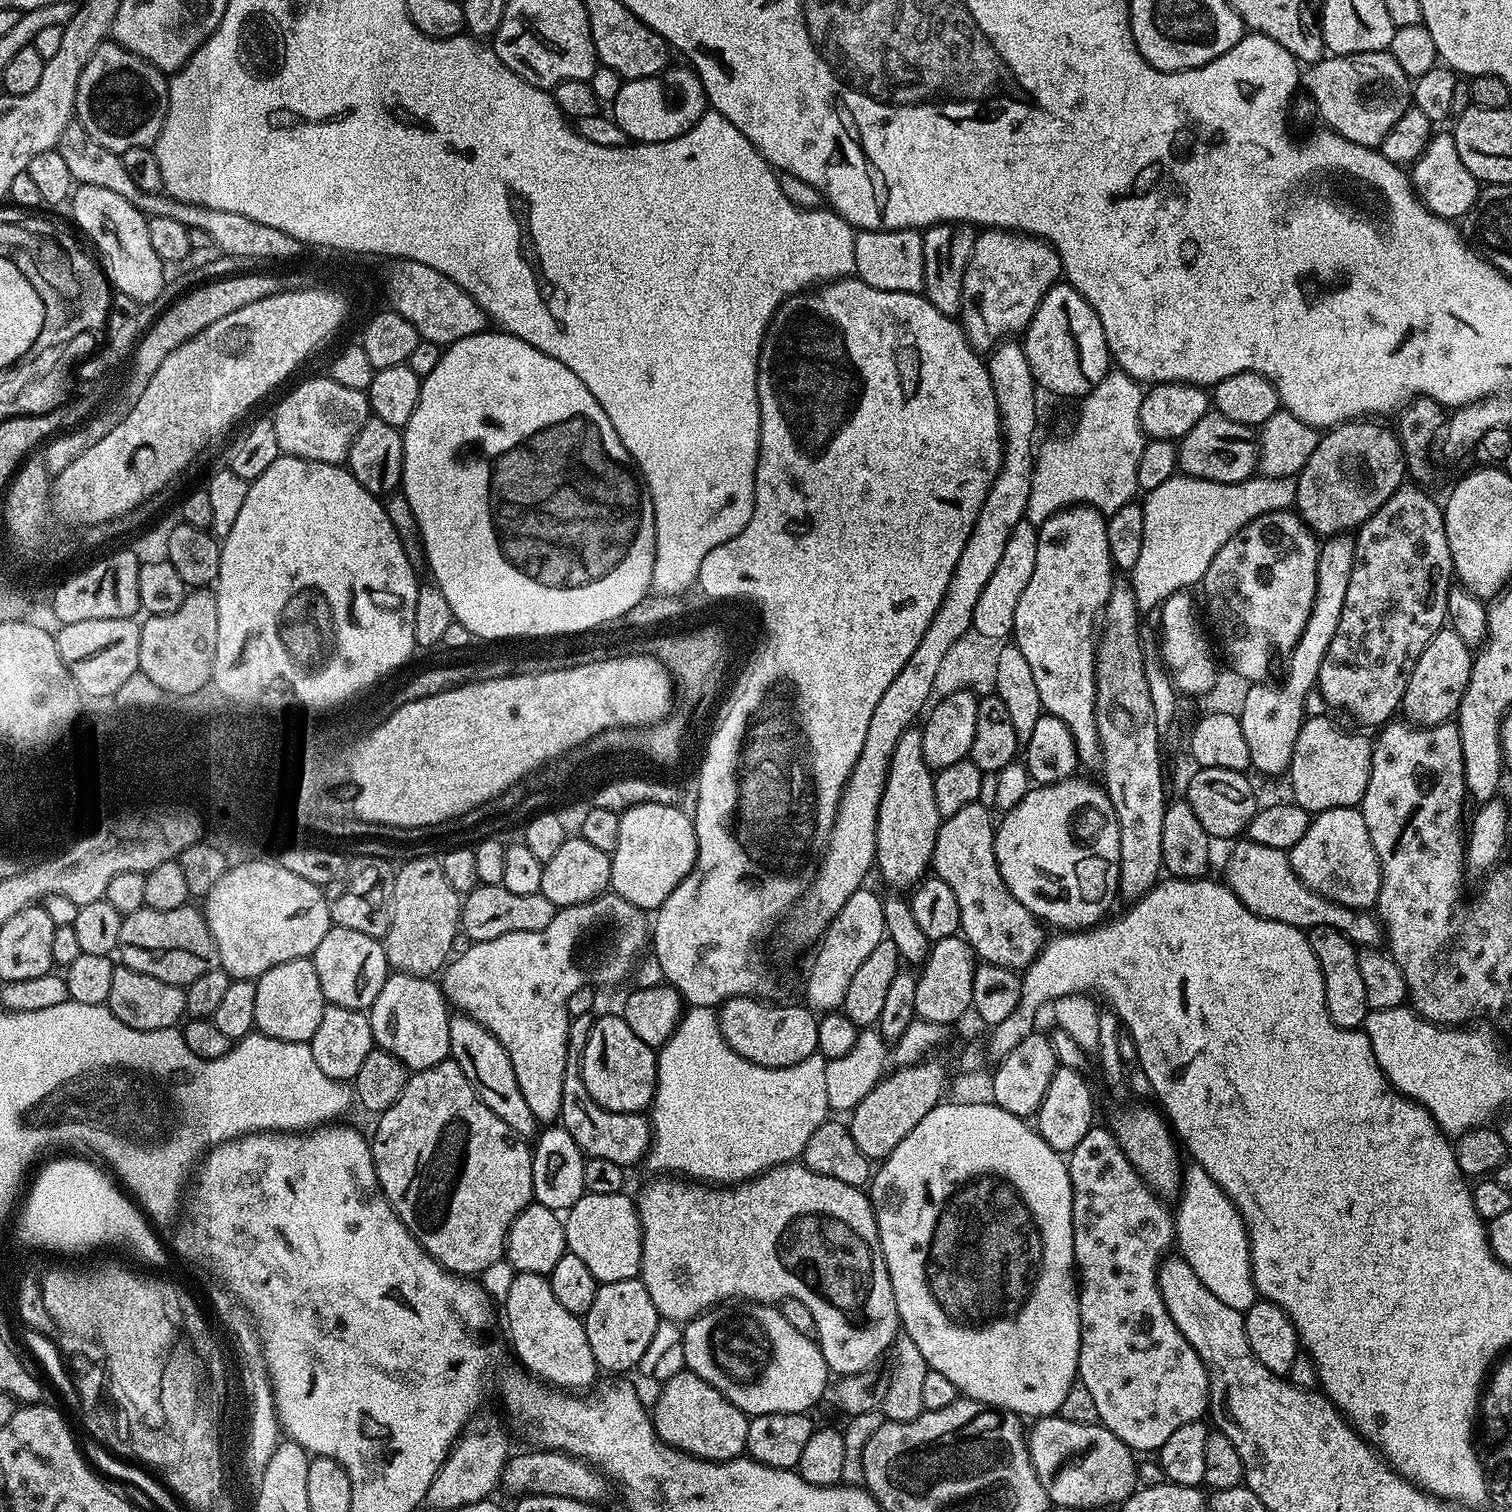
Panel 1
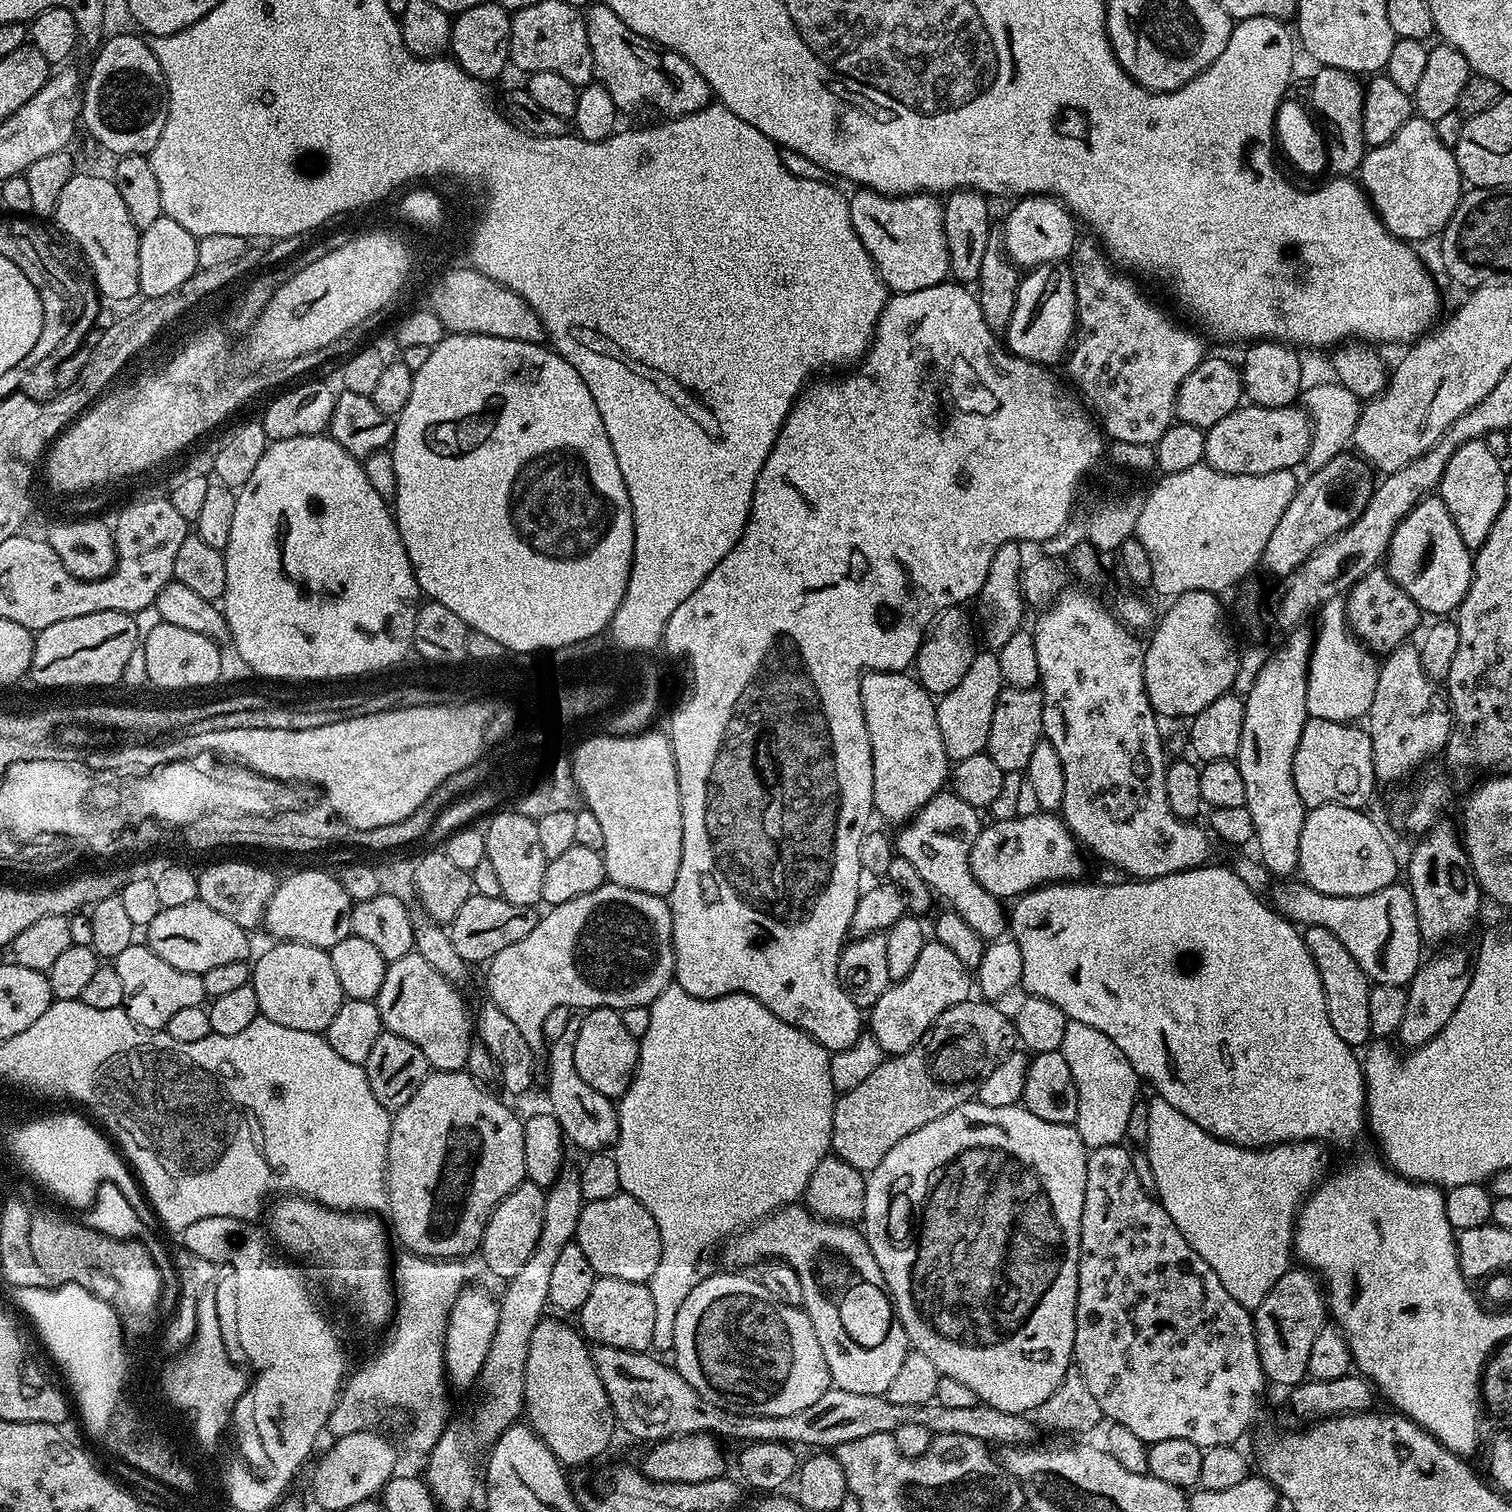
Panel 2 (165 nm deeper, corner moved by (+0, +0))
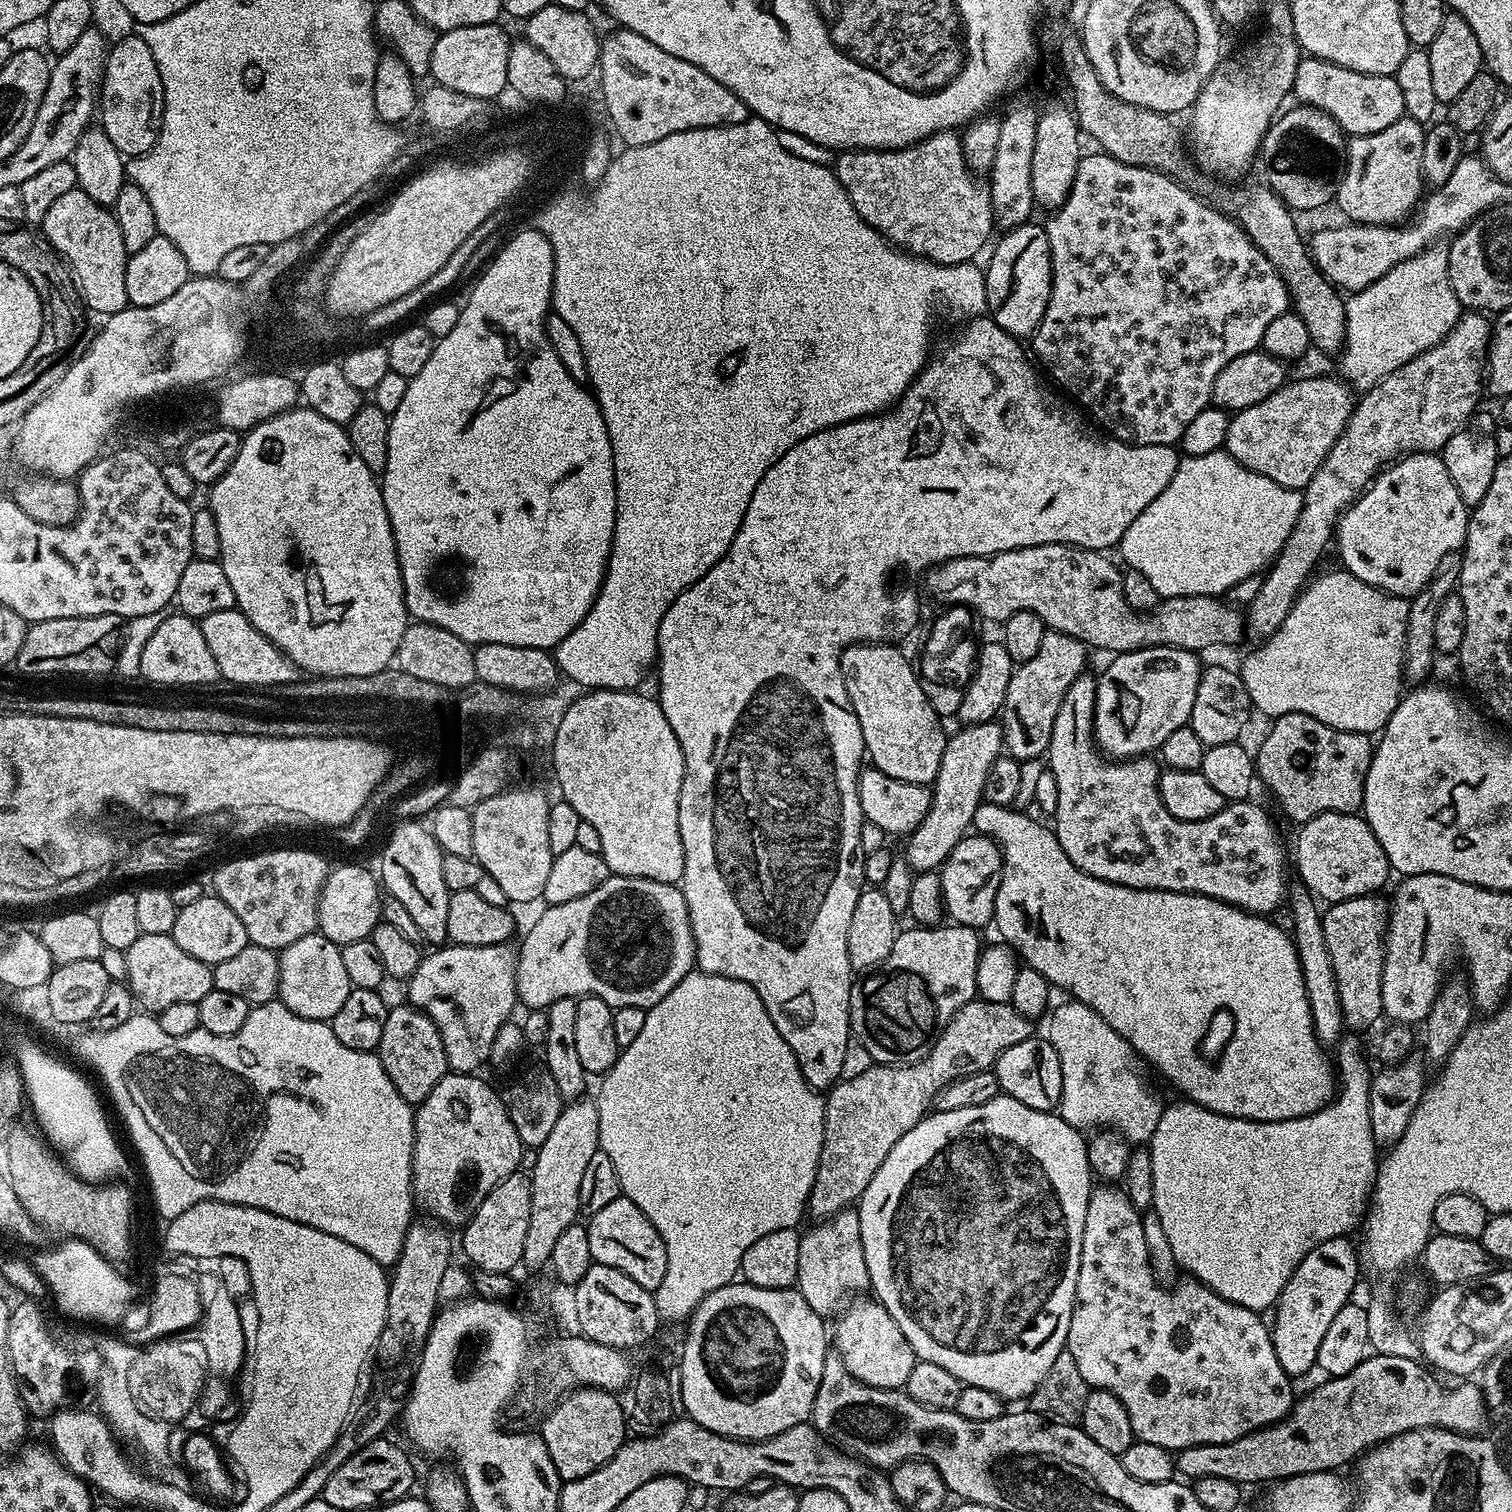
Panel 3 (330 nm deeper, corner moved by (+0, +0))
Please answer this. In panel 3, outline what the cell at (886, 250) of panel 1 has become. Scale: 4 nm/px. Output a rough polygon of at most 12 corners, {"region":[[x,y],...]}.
{"region":[[955,131],[834,171],[889,244],[966,264],[994,232]]}

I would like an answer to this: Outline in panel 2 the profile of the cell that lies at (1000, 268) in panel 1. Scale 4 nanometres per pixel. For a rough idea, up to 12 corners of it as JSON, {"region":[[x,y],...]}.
{"region":[[1025,196],[1004,220],[1017,269],[1064,262],[1078,221],[1054,196]]}

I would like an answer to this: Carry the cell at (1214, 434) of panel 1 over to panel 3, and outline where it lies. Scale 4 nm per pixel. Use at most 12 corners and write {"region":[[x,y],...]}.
{"region":[[1341,380],[1235,413],[1226,451],[1305,489],[1352,416]]}

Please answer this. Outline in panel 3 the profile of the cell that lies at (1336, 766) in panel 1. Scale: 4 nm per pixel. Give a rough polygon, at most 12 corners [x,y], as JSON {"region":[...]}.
{"region":[[1301,712],[1255,749],[1259,783],[1305,824],[1359,813],[1371,735]]}

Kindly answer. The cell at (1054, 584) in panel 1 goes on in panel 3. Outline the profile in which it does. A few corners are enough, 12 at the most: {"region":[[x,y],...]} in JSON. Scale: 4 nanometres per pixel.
{"region":[[1095,675],[1046,753],[1066,858],[1111,884],[1244,912],[1286,900],[1253,802],[1174,818],[1152,758],[1106,762]]}

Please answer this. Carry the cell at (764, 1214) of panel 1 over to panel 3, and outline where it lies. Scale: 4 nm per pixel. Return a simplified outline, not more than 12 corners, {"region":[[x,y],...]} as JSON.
{"region":[[872,1298],[839,1313],[834,1348],[872,1388],[903,1389],[917,1358]]}

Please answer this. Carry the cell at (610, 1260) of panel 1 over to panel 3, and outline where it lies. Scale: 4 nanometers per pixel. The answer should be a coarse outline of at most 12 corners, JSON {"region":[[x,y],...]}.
{"region":[[622,1194],[587,1221],[595,1263],[655,1290],[666,1246]]}

